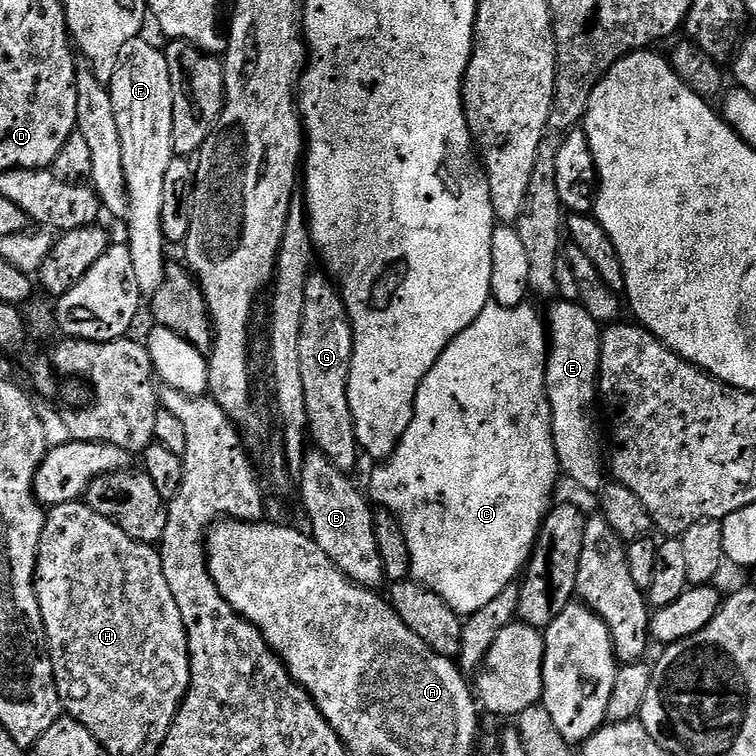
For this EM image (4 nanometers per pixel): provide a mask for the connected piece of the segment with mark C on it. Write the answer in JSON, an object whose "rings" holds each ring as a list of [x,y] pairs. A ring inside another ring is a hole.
{"rings":[[[489,302],[474,318],[474,322],[446,346],[430,370],[426,378],[420,384],[414,406],[414,418],[401,438],[399,447],[394,454],[379,465],[380,468],[372,476],[367,491],[373,505],[381,509],[393,512],[400,519],[402,530],[406,534],[406,542],[410,550],[410,562],[412,563],[412,576],[416,583],[424,584],[446,606],[450,606],[461,618],[473,616],[482,606],[494,602],[506,586],[510,586],[523,573],[528,557],[532,555],[536,547],[536,538],[540,535],[540,527],[544,525],[544,518],[553,507],[552,491],[556,488],[556,479],[561,479],[560,463],[554,450],[552,441],[552,411],[546,394],[546,366],[548,365],[548,334],[545,321],[531,308],[531,303],[525,302],[516,308],[498,306]]]}

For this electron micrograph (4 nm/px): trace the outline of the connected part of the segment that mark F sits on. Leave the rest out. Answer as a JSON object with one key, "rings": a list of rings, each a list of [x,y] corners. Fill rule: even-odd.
{"rings":[[[137,38],[126,42],[126,46],[122,46],[122,50],[116,59],[116,69],[112,75],[110,91],[112,93],[112,101],[114,102],[114,114],[118,118],[118,135],[122,137],[122,166],[124,167],[126,184],[128,186],[128,214],[126,217],[126,223],[128,223],[128,237],[126,237],[126,243],[130,250],[130,258],[134,261],[134,275],[138,277],[138,290],[140,291],[140,295],[144,298],[151,298],[154,293],[159,290],[164,281],[164,269],[166,267],[164,248],[166,249],[166,241],[164,231],[162,230],[162,190],[166,183],[166,170],[174,158],[172,151],[172,123],[174,122],[174,98],[172,94],[174,91],[174,82],[170,78],[170,66],[168,65],[168,59],[164,57],[163,51],[161,51],[159,47],[156,49],[154,45],[147,44],[144,38]]]}

